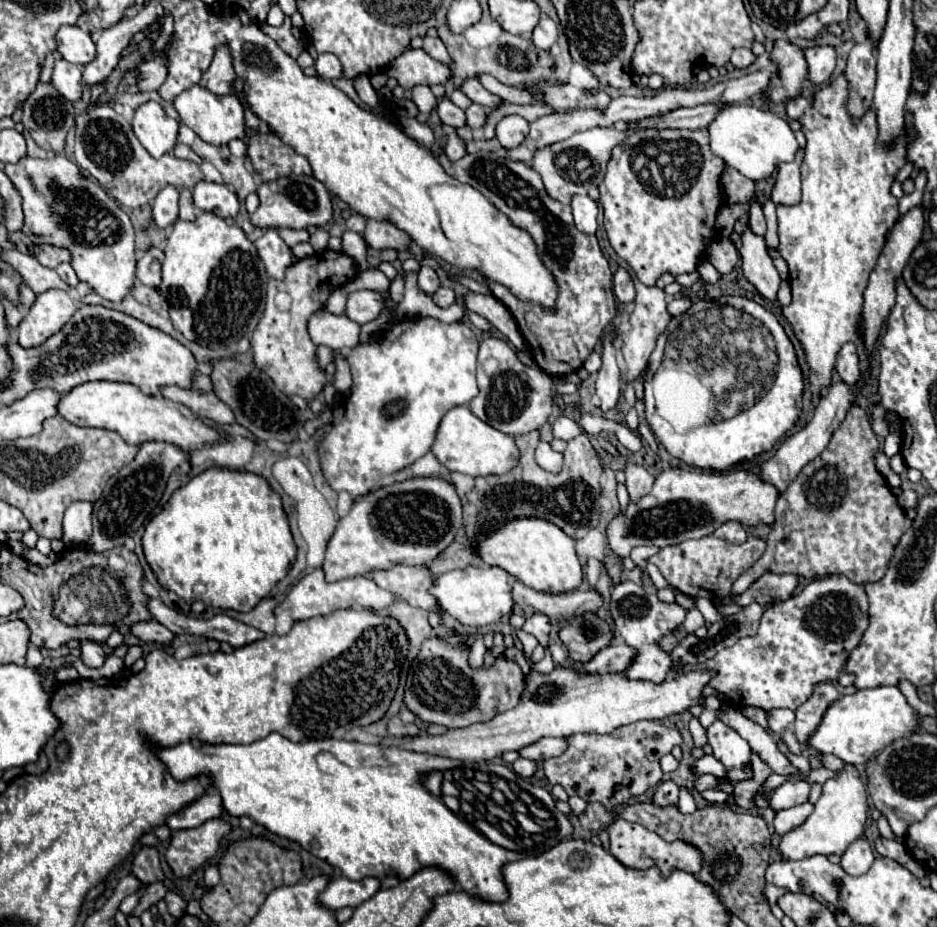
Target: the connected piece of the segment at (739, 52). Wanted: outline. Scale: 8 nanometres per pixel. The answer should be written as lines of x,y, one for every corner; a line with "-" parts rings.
737,48
737,50
733,50
733,54
731,54
731,64
733,64
735,68
747,68
747,66
751,66
753,62
755,62
755,56
753,56
751,50

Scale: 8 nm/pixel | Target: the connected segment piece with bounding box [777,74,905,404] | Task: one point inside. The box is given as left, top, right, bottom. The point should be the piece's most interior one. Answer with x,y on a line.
831,240

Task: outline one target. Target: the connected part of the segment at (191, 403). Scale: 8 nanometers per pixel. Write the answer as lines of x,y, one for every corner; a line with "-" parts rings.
167,386
165,390
161,390
161,394
173,402
191,408
195,414
213,420
215,424
235,424
235,414
215,394
205,394
201,390
181,390
179,386

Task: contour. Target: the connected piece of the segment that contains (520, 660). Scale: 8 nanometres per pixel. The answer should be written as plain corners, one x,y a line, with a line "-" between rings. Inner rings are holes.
512,647
508,649
508,652
504,652
503,656
517,662
517,664
521,666
524,675
527,676
530,673
530,667
524,657
523,651
518,650
516,647

